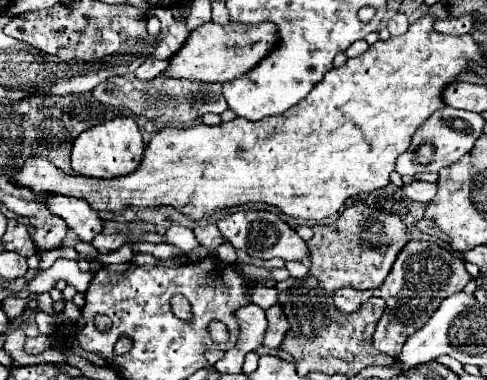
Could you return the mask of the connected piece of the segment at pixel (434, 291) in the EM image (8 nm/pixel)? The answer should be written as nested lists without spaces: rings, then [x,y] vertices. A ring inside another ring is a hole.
[[[411,240],[397,256],[389,276],[385,278],[383,286],[375,288],[375,290],[367,290],[367,292],[359,292],[359,290],[337,290],[333,294],[335,306],[337,310],[343,310],[345,314],[353,314],[355,310],[361,308],[361,304],[371,298],[371,296],[379,296],[387,302],[387,308],[381,316],[381,320],[377,322],[377,328],[373,332],[371,344],[375,350],[389,354],[393,358],[399,358],[403,344],[407,342],[407,338],[419,330],[421,326],[427,324],[427,318],[431,318],[431,314],[439,308],[441,300],[463,290],[465,284],[471,280],[469,272],[465,270],[465,262],[441,248],[435,242],[427,242],[427,240]]]

